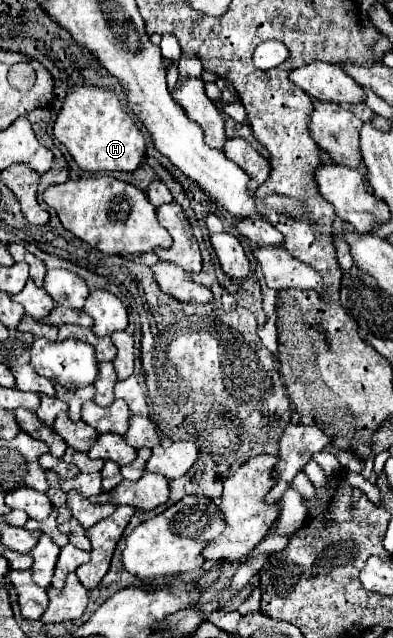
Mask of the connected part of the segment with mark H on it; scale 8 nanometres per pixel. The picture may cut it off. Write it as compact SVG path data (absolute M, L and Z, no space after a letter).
M76 87L70 91L54 123L54 137L86 171L136 171L146 157L142 129L126 113L112 87Z

